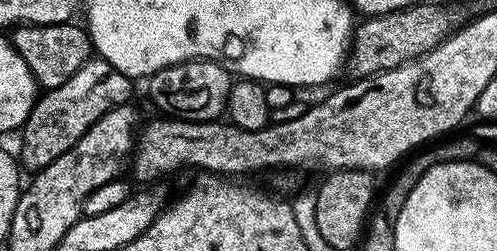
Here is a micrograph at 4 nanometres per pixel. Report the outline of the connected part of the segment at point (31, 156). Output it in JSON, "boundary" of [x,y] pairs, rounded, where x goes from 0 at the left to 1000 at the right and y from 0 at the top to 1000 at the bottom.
{"boundary":[[[183,231],[159,271],[143,315],[121,339],[119,351],[89,363],[72,398],[56,454],[40,530],[44,590],[38,618],[40,641],[60,661],[60,681],[85,677],[103,653],[127,606],[147,586],[175,514],[193,478],[209,462],[215,442],[233,422],[249,418],[264,394],[266,315],[227,271],[215,243],[201,231]]]}

